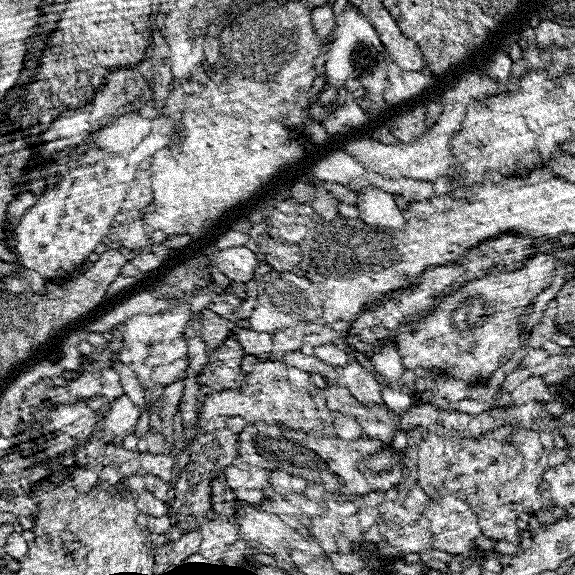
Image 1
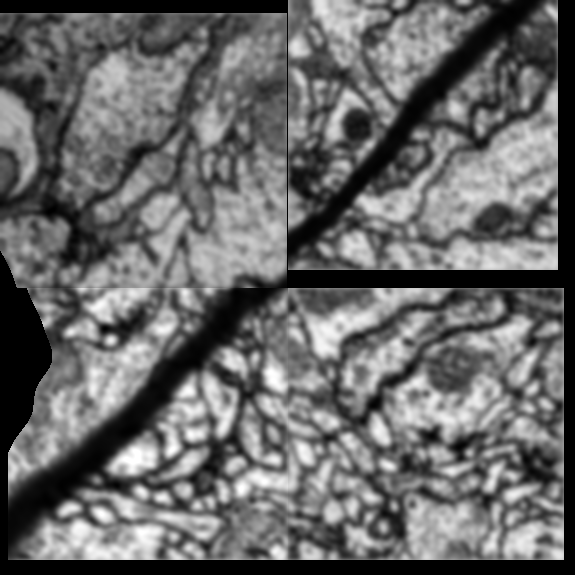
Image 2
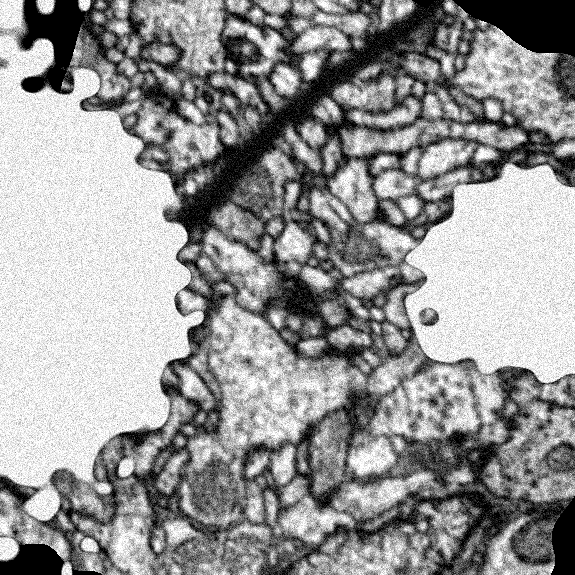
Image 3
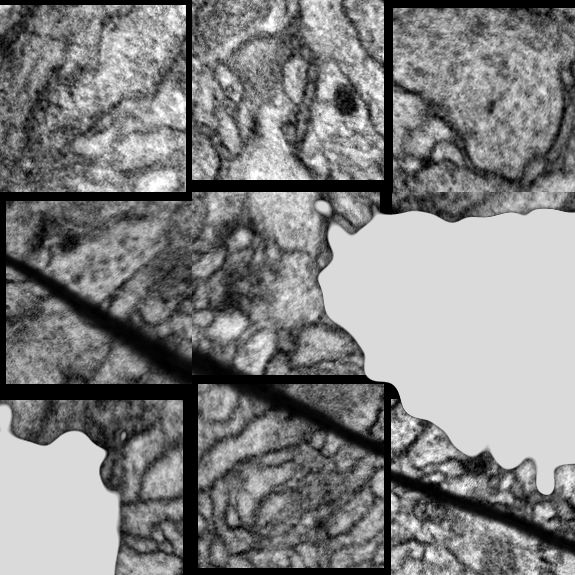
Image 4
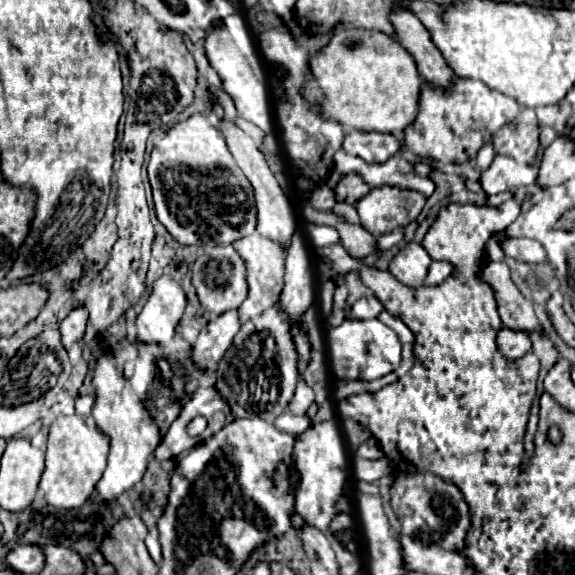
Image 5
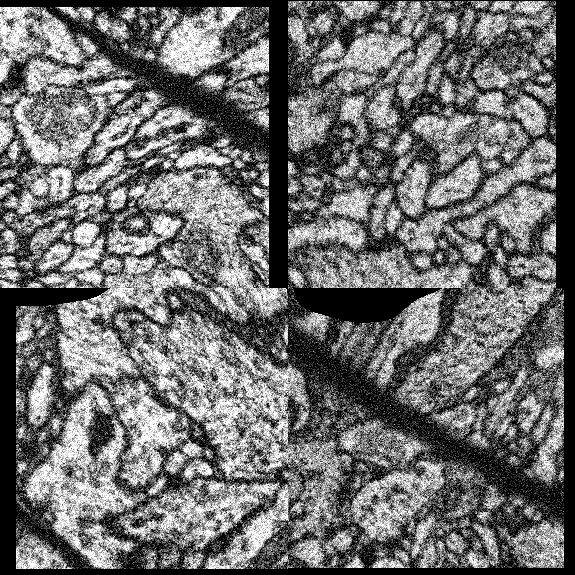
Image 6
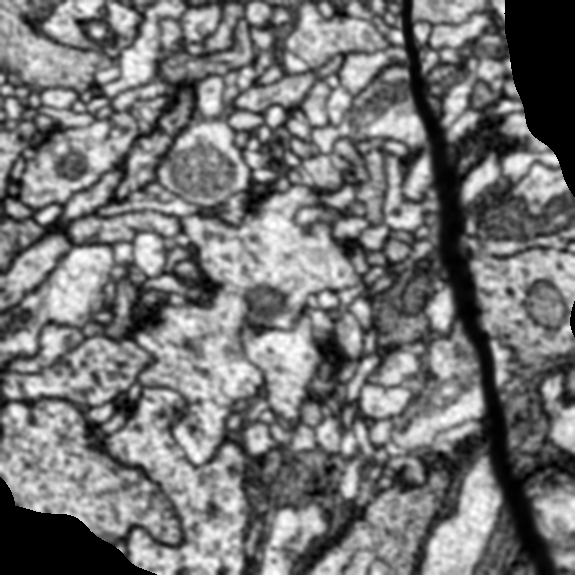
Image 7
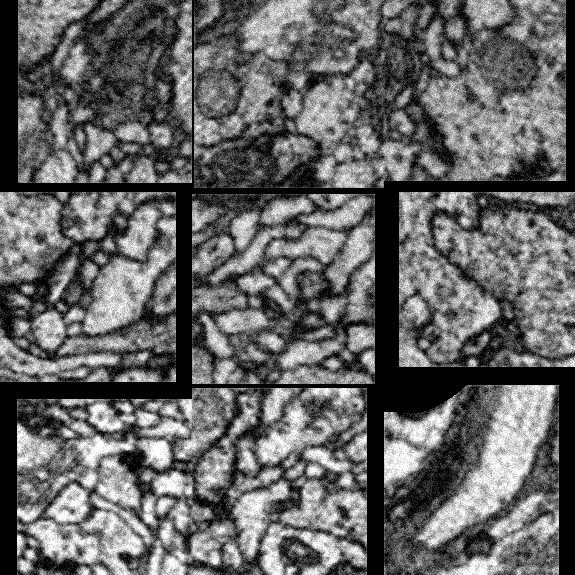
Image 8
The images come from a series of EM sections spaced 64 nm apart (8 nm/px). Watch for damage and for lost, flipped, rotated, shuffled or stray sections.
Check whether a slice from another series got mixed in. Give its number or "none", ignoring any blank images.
5

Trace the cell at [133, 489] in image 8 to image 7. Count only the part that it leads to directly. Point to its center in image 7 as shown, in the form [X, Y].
[314, 103]

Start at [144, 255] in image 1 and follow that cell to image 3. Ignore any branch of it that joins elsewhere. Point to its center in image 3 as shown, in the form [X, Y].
[396, 310]

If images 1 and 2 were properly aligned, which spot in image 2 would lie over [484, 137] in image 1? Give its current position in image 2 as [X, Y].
[457, 190]

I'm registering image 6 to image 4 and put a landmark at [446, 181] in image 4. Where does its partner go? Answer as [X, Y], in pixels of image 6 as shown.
[194, 496]

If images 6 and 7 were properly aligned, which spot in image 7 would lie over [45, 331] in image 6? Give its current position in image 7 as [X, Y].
[257, 518]

